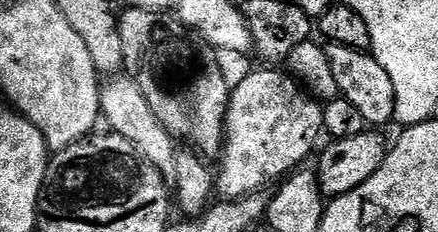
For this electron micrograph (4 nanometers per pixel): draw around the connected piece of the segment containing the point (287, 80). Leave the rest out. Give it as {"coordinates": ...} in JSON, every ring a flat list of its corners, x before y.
{"coordinates":[[264,69,251,71,242,83,231,90,229,109,224,116,226,143,216,177,216,191,223,200,239,199,265,190,272,181,279,182,303,164,301,162,323,134,323,106,292,75,278,71,280,69]]}

